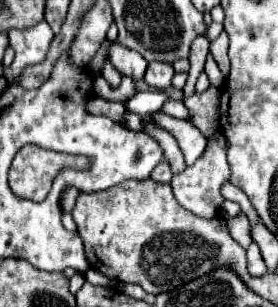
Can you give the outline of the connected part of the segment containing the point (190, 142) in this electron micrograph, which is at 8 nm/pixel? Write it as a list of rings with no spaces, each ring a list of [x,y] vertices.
[[[156,113],[150,117],[150,123],[168,131],[170,135],[174,135],[174,139],[178,141],[178,145],[186,157],[186,165],[194,165],[196,159],[204,153],[204,149],[208,145],[208,139],[198,129],[194,129],[194,125],[190,121],[180,121],[170,115]]]

